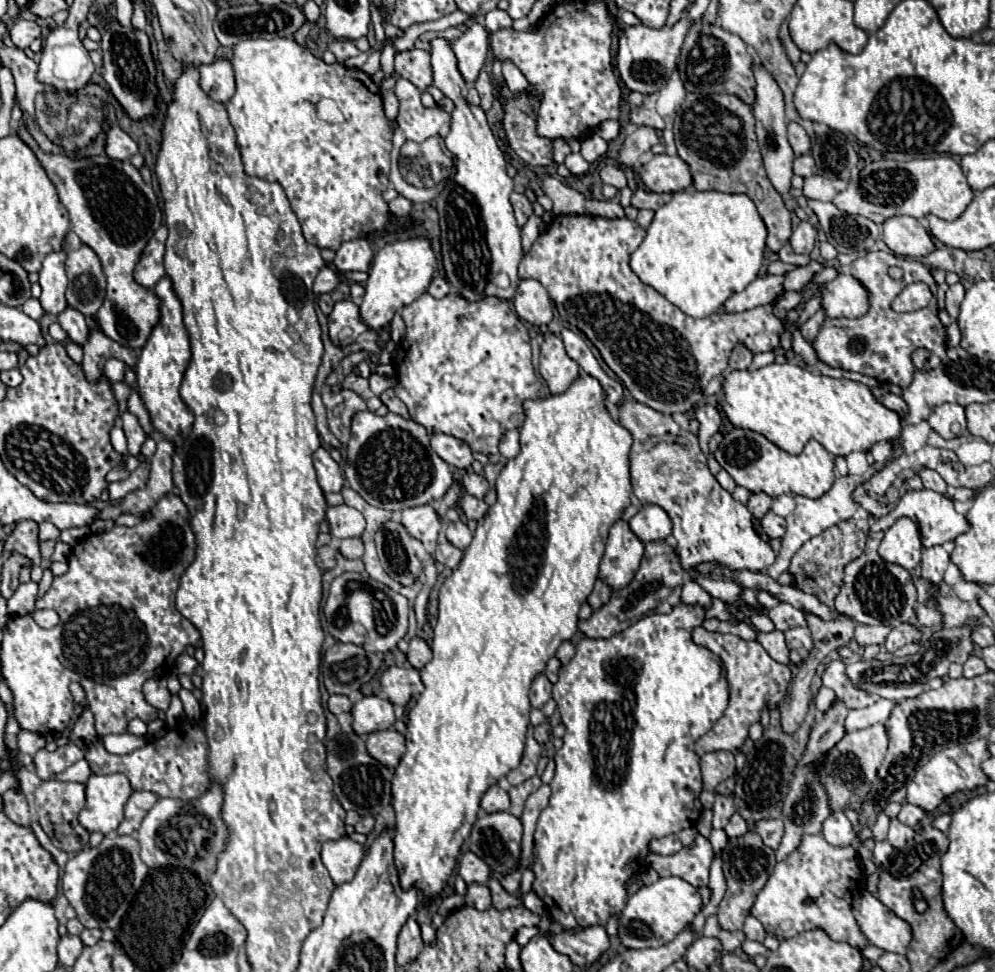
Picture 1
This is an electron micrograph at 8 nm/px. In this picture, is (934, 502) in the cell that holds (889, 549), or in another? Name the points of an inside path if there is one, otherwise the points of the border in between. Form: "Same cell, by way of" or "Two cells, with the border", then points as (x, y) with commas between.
Two cells, with the border (884, 532), (897, 519), (909, 517), (919, 528), (921, 543), (924, 548)

